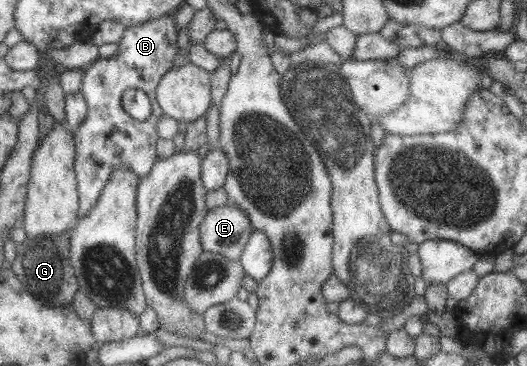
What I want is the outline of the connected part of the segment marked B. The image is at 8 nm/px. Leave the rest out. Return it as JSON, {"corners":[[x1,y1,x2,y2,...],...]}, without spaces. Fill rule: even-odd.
{"corners":[[163,16,127,27,116,52,110,57,94,61,85,69,80,91,88,104,88,113,80,127,72,131,75,143,74,170,80,198,78,219,91,212,113,170,129,169,139,179,151,173,158,159,156,144,159,136,156,126,164,113,156,99,157,85,162,76,174,67,173,61,180,49,177,47,177,41,175,16],[127,88,144,90,150,98,152,113,146,120,133,119,123,109,121,96]]}

